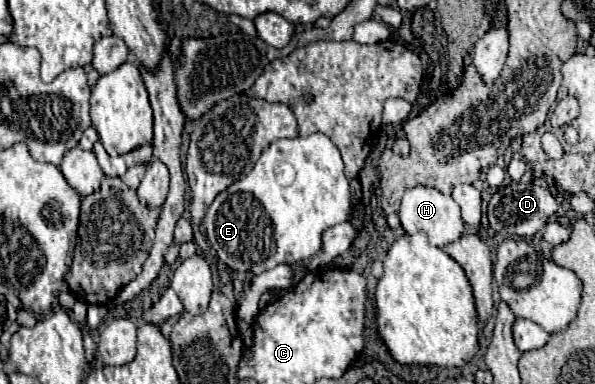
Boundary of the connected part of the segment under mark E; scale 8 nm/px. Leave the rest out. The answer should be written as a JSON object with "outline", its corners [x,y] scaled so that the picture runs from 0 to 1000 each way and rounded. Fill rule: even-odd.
{"outline":[[[524,346],[521,357],[467,362],[457,372],[413,461],[400,466],[360,518],[346,549],[343,591],[350,633],[363,648],[370,685],[393,706],[420,706],[430,716],[434,706],[447,706],[471,685],[491,690],[531,664],[541,648],[541,607],[551,591],[582,576],[588,544],[592,503],[578,456],[571,393],[545,346]]]}

